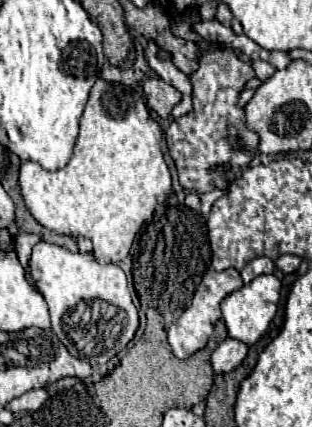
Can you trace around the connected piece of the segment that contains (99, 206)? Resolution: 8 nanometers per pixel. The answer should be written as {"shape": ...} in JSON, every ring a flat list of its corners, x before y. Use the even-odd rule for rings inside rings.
{"shape":[[98,78,80,120,72,160,56,172,44,170,38,162,24,162,20,166,20,190,30,214,48,230,90,238,94,244,94,256,100,264,122,262,128,256,138,230,153,220,160,199,167,198,172,186,170,170,160,150,160,138,162,130,158,122,152,120,142,96,128,86]]}

